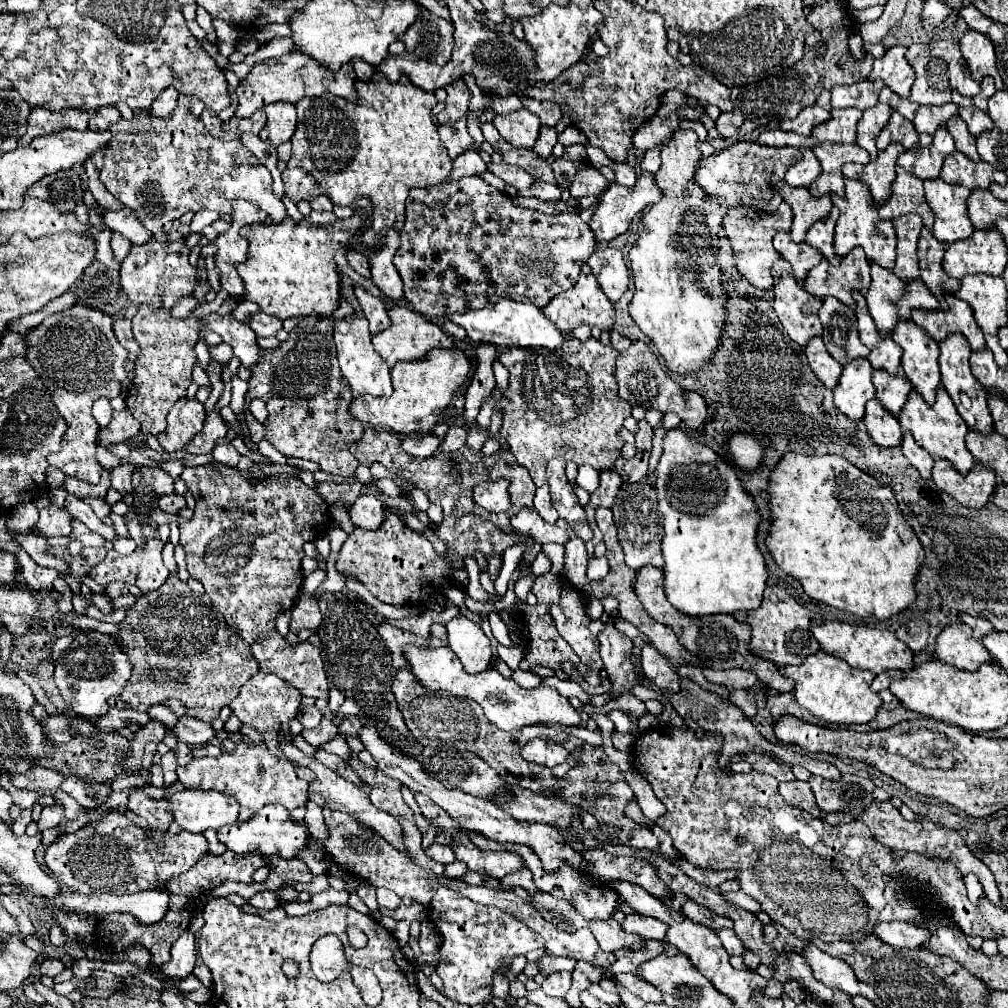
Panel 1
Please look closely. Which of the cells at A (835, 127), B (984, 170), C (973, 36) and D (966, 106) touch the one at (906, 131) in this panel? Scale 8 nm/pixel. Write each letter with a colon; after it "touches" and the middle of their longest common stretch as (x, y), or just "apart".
A: apart
B: apart
C: apart
D: apart

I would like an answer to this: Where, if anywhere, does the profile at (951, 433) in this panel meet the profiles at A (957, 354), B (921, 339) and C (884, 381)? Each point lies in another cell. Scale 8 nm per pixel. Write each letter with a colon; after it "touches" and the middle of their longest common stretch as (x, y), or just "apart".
A: touches (955, 406)
B: touches (924, 398)
C: touches (905, 402)

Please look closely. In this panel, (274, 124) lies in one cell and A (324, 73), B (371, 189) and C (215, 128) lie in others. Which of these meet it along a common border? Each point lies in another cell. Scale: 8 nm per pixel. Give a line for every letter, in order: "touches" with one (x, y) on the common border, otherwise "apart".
A: touches (277, 101)
B: touches (296, 122)
C: apart

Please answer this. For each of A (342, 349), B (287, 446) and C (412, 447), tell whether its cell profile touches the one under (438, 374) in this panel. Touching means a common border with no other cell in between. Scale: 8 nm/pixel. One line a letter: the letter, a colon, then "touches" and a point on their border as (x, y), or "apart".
A: touches (381, 395)
B: touches (352, 414)
C: touches (418, 433)

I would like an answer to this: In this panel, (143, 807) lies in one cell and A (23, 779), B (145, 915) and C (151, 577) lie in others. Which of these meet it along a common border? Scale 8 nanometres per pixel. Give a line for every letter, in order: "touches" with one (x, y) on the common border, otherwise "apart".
A: apart
B: apart
C: apart

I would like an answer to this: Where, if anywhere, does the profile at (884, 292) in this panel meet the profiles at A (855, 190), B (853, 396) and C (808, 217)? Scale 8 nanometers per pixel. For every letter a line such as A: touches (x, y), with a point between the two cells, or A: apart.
A: touches (881, 265)
B: apart
C: apart

